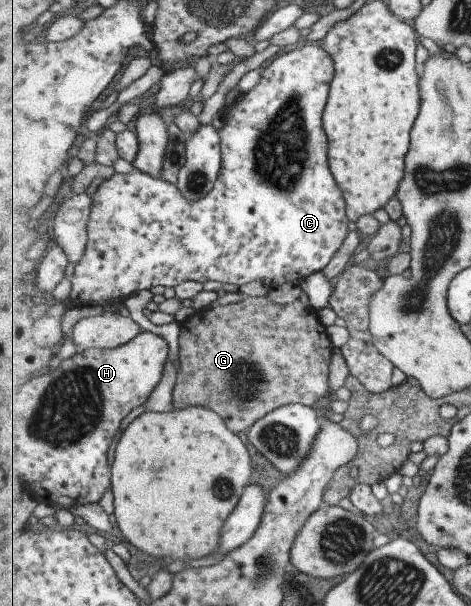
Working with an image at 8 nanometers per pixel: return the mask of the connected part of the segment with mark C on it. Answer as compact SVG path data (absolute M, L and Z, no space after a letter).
M309 41L299 48L277 56L261 74L259 83L247 93L240 102L231 106L231 110L225 118L225 125L221 131L222 145L222 168L216 184L202 200L190 202L176 184L166 182L162 177L154 178L149 174L144 174L135 169L128 174L117 171L108 179L104 179L102 184L93 194L94 206L90 214L88 226L87 252L84 258L75 265L71 278L73 287L70 294L69 305L100 305L106 308L108 305L122 302L132 294L138 294L144 290L150 290L162 285L176 287L182 282L196 280L196 282L220 282L220 284L234 284L234 286L244 286L248 282L260 280L266 286L282 286L282 284L299 285L302 280L311 274L320 272L326 268L337 256L338 250L345 244L346 237L349 236L350 219L346 212L345 191L338 186L337 178L334 178L333 170L329 165L329 138L327 137L324 125L325 108L329 101L331 85L334 74L337 72L333 55L321 44L321 42Z

